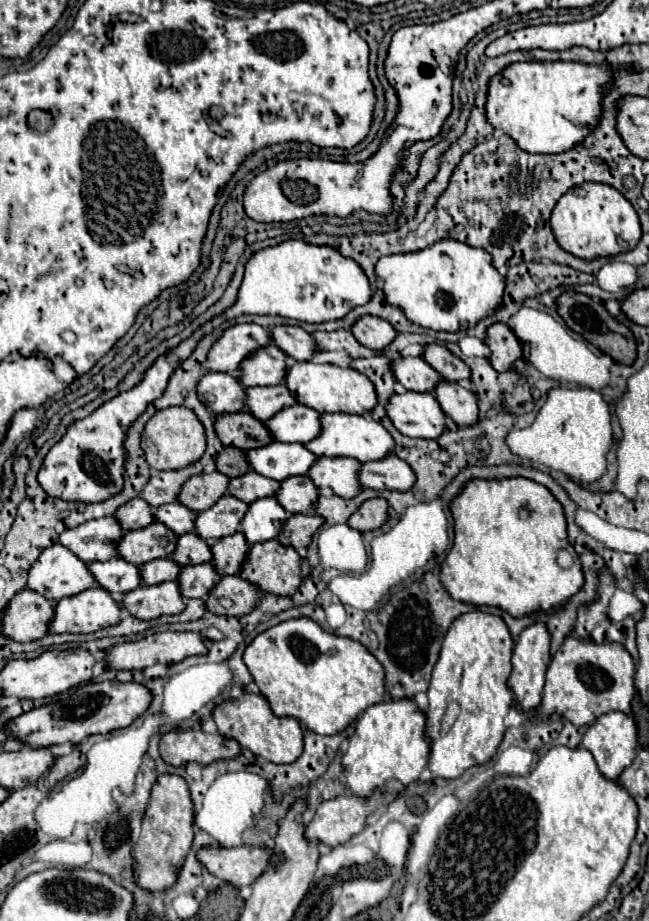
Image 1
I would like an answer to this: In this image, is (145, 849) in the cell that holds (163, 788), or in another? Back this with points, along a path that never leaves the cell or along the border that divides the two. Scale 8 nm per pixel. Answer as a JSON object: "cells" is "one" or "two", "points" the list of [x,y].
{"cells":"one","points":[[160,822]]}

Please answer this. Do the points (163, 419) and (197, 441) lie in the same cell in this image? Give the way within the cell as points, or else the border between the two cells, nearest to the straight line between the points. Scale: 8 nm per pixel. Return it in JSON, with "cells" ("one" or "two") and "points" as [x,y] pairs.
{"cells":"one","points":[[188,441]]}

